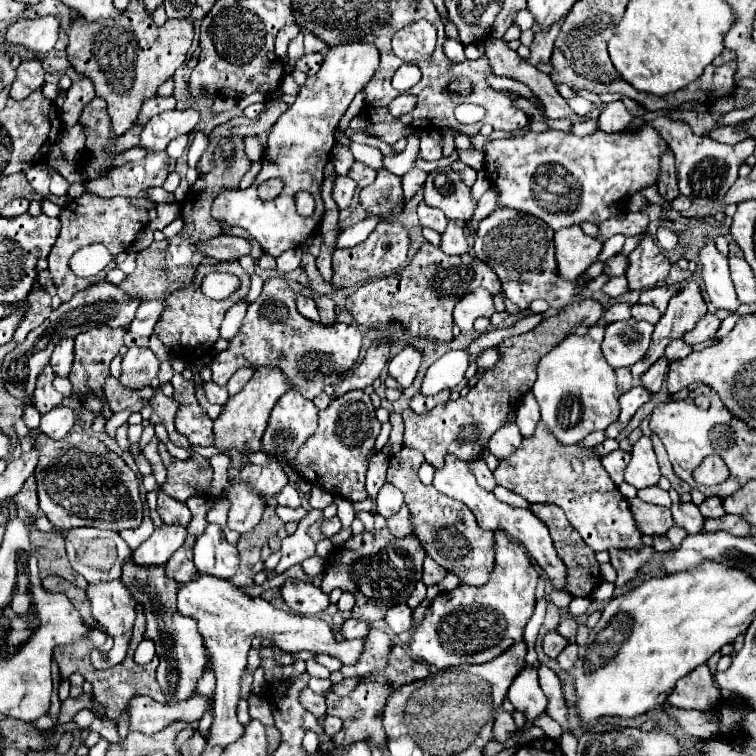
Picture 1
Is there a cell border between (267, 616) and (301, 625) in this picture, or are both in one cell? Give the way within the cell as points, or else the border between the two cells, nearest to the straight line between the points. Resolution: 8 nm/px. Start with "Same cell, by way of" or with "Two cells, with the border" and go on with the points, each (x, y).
Same cell, by way of (283, 625)

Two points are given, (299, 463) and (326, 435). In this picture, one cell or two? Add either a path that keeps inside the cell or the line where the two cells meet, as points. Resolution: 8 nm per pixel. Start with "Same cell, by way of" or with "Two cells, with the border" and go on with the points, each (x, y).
Same cell, by way of (311, 449)

